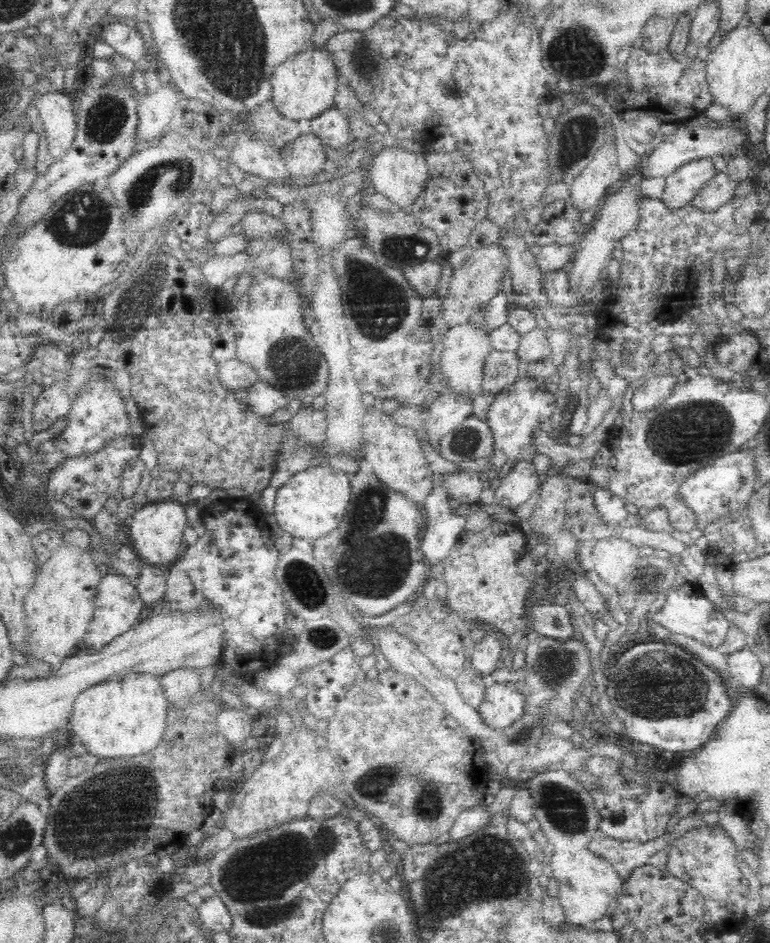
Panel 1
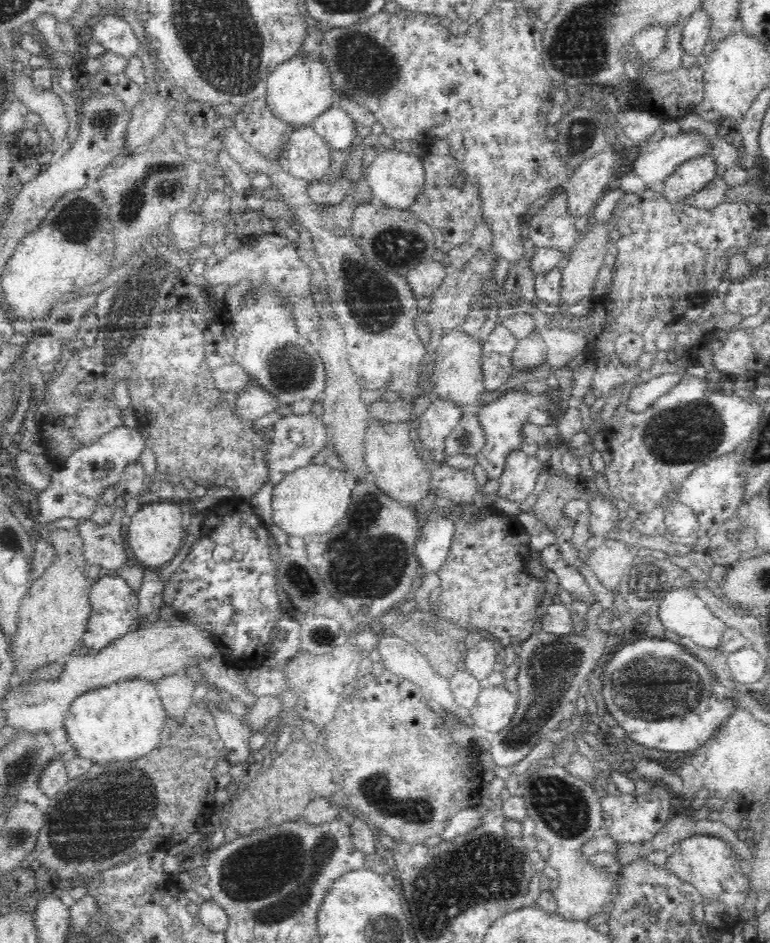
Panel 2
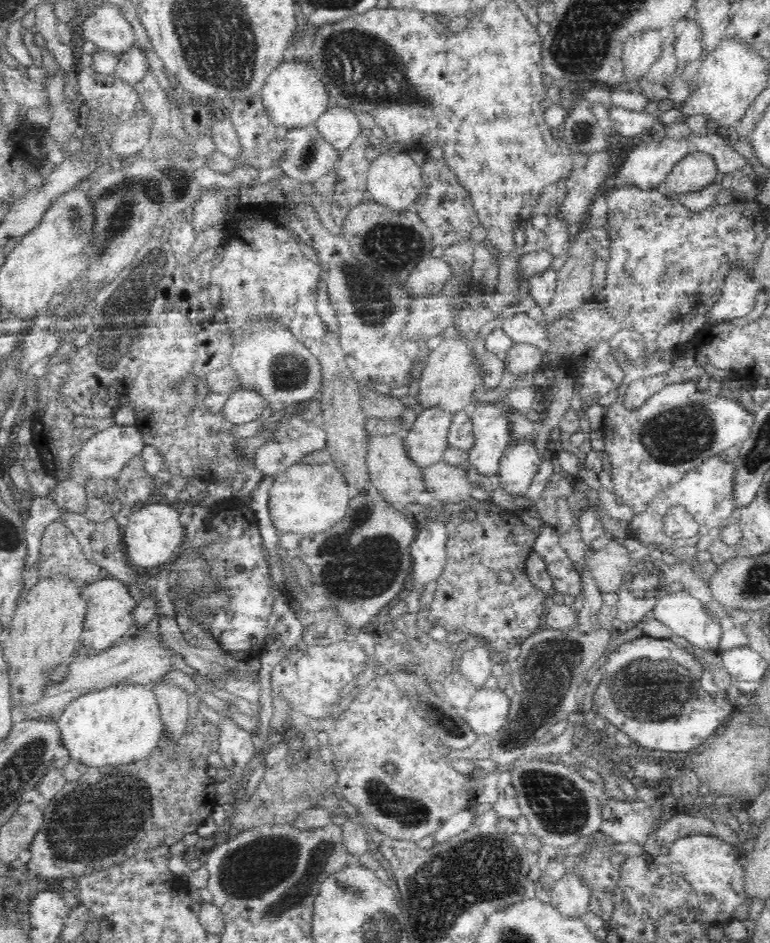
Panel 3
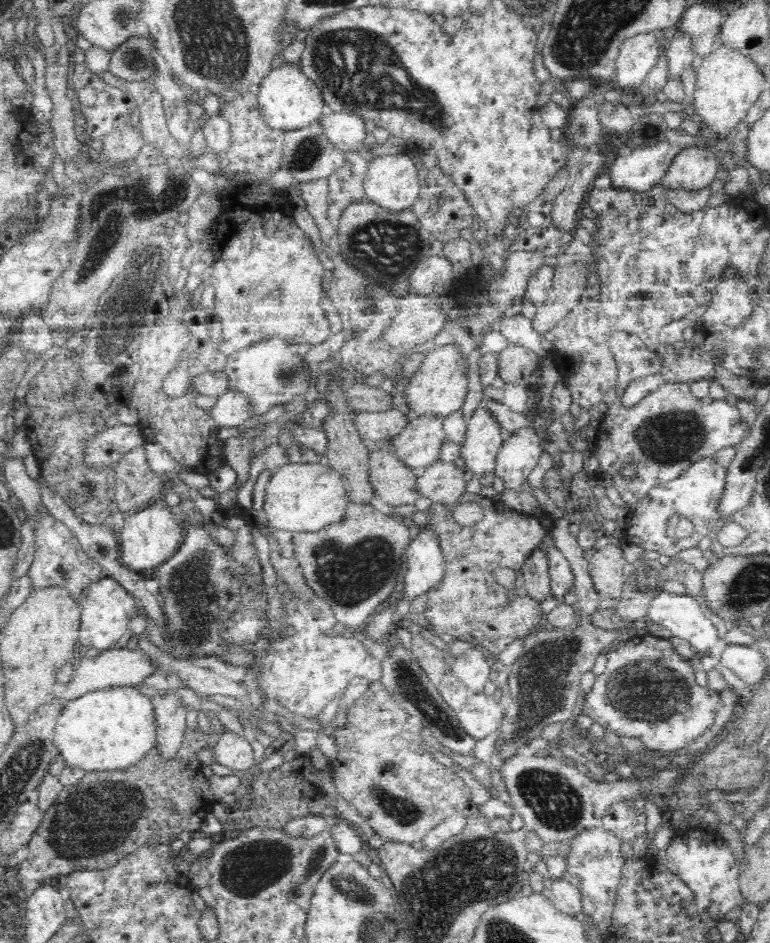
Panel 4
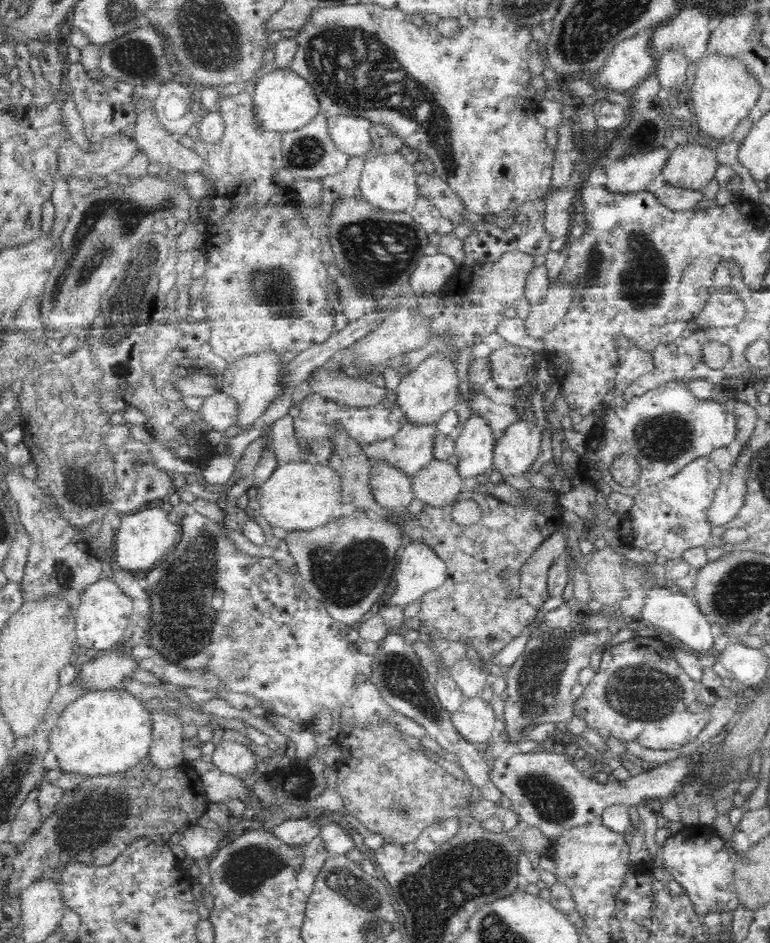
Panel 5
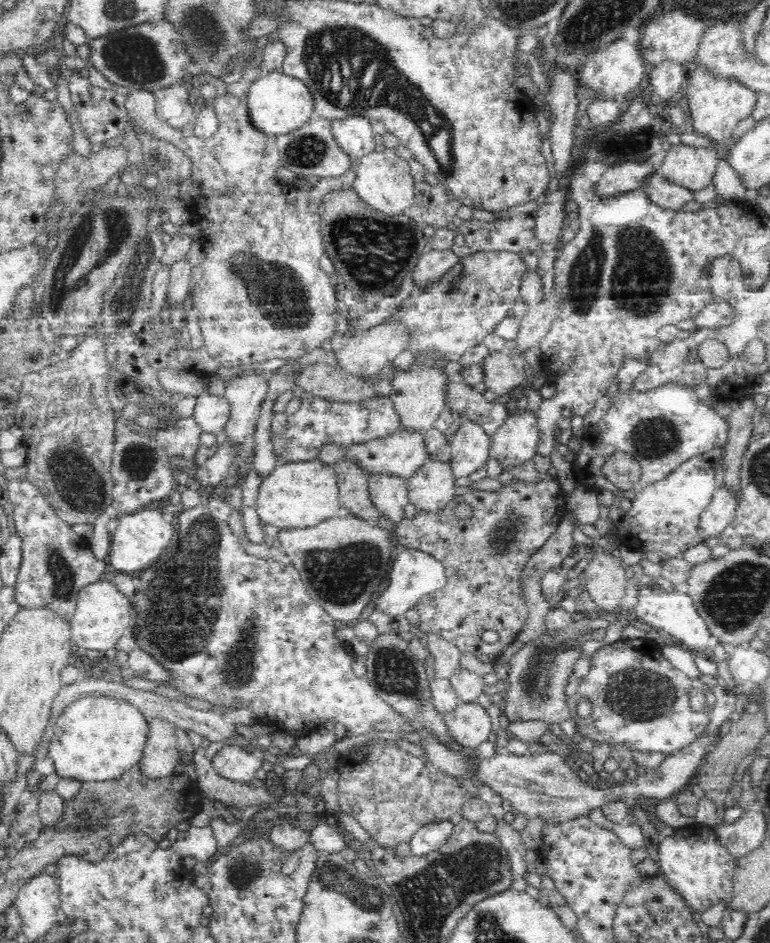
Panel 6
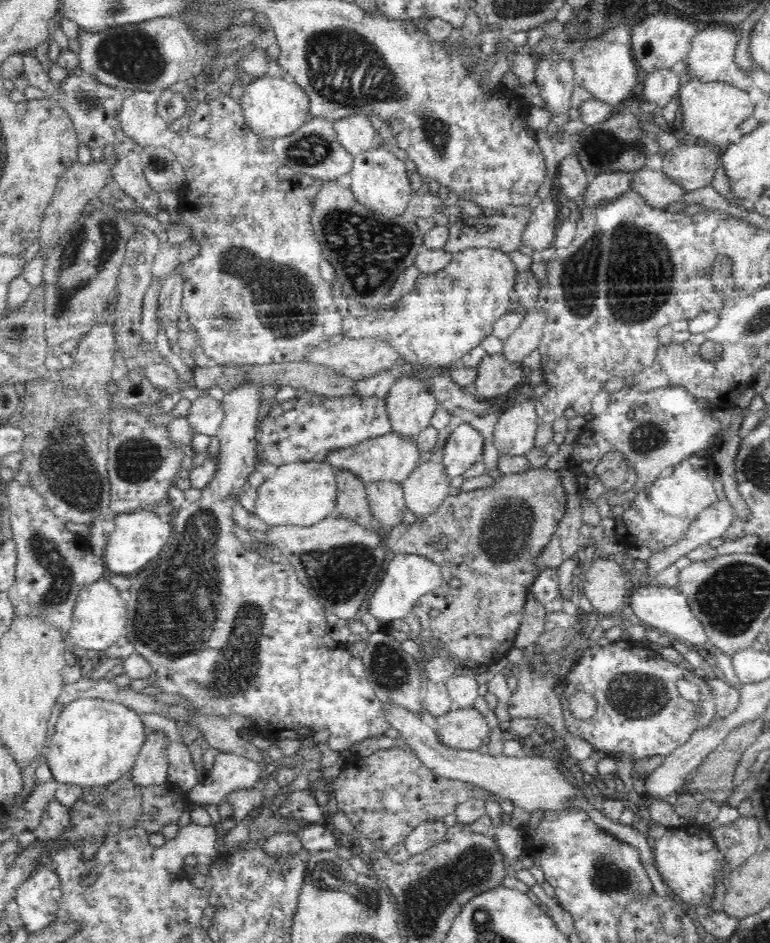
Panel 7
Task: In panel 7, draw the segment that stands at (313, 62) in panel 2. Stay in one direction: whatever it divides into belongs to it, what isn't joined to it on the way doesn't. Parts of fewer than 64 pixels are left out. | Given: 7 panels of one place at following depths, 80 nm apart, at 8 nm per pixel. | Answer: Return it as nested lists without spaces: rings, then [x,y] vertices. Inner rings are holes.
[[[265,74],[262,77],[254,78],[244,87],[240,100],[248,127],[260,137],[274,140],[288,136],[311,119],[308,93],[292,79],[279,77],[277,74]]]

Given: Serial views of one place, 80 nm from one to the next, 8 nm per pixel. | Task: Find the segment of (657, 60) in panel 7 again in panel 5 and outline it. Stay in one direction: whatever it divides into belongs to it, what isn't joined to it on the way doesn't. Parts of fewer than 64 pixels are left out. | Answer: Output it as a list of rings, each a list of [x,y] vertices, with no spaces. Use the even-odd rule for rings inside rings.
[[[686,8],[672,16],[668,24],[652,33],[652,51],[659,58],[662,52],[682,48],[690,60],[698,62],[708,53],[710,36],[718,22],[702,8]]]

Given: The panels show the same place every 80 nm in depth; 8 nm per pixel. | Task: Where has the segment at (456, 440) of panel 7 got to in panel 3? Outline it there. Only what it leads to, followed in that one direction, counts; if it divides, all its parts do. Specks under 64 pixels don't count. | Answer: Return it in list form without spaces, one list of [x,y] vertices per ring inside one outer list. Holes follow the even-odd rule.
[[[505,399],[497,403],[478,403],[472,415],[474,435],[476,435],[476,444],[468,452],[470,455],[469,468],[475,476],[482,481],[488,476],[496,476],[500,470],[500,458],[504,456],[504,450],[508,444],[515,440],[512,436],[512,414],[516,414],[516,408],[512,408]]]

